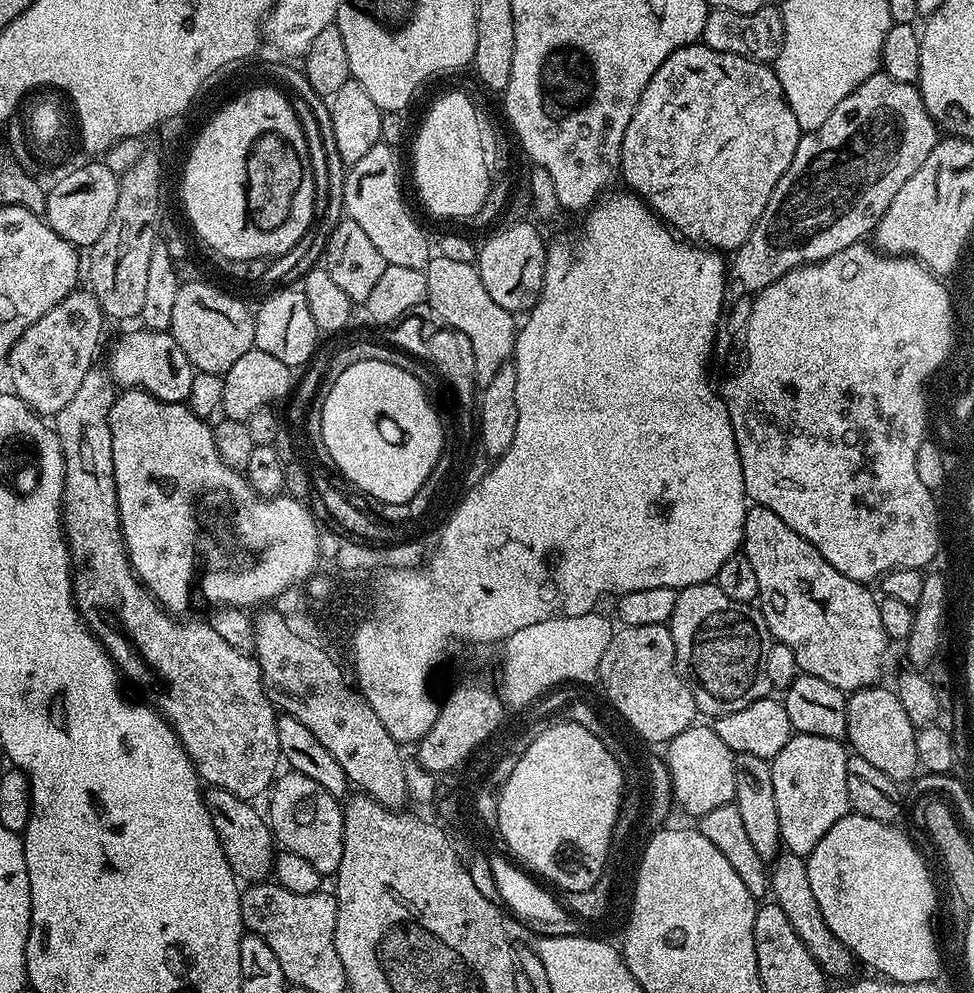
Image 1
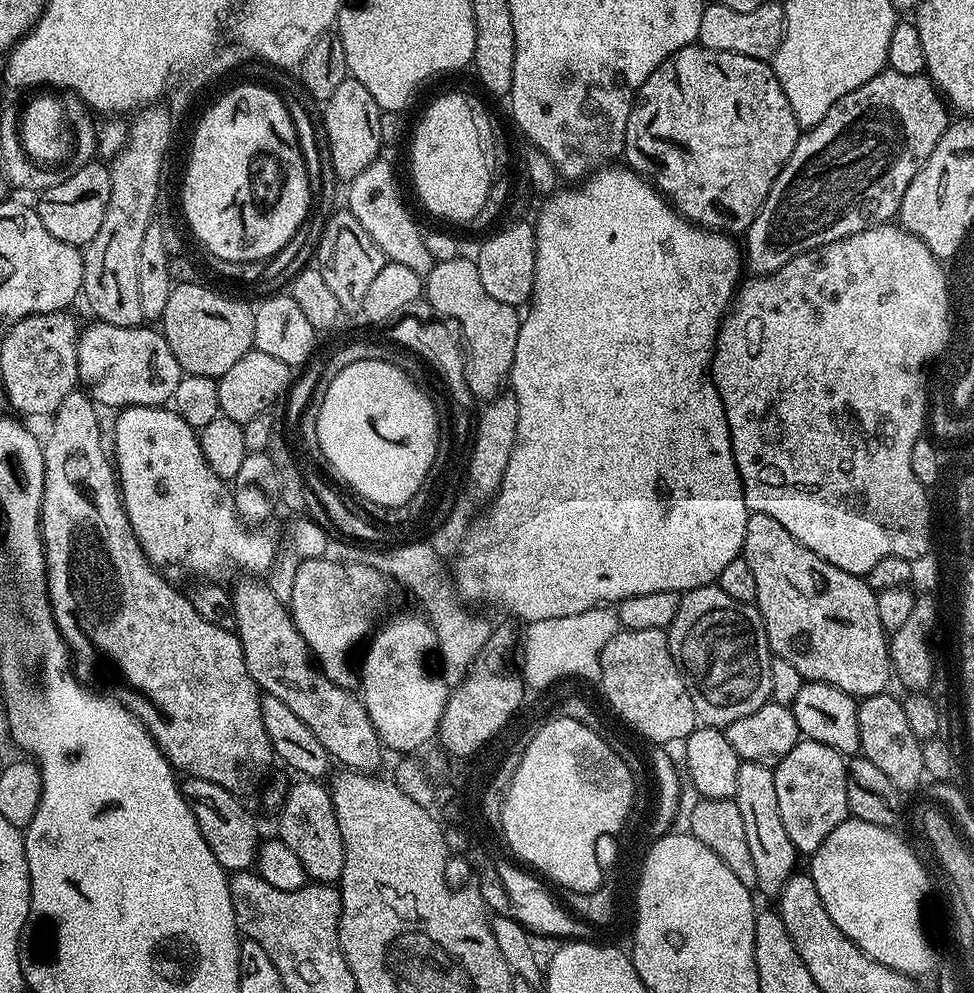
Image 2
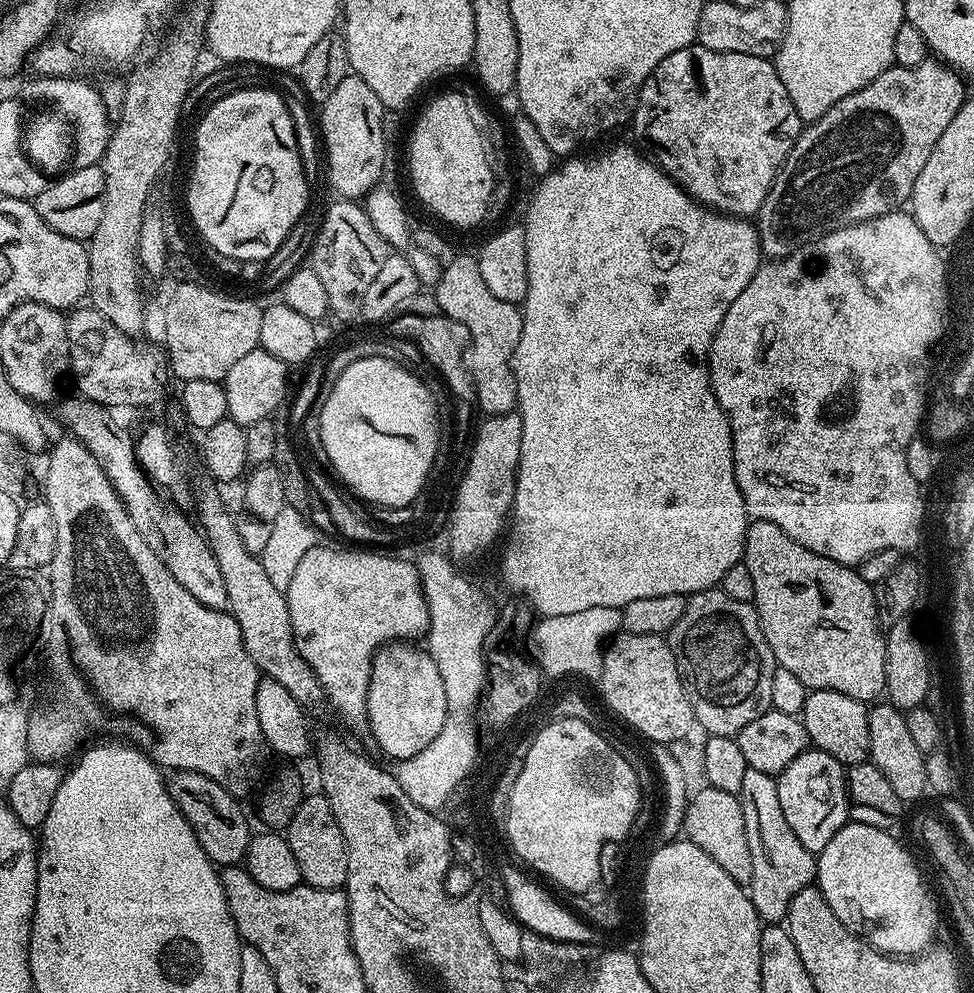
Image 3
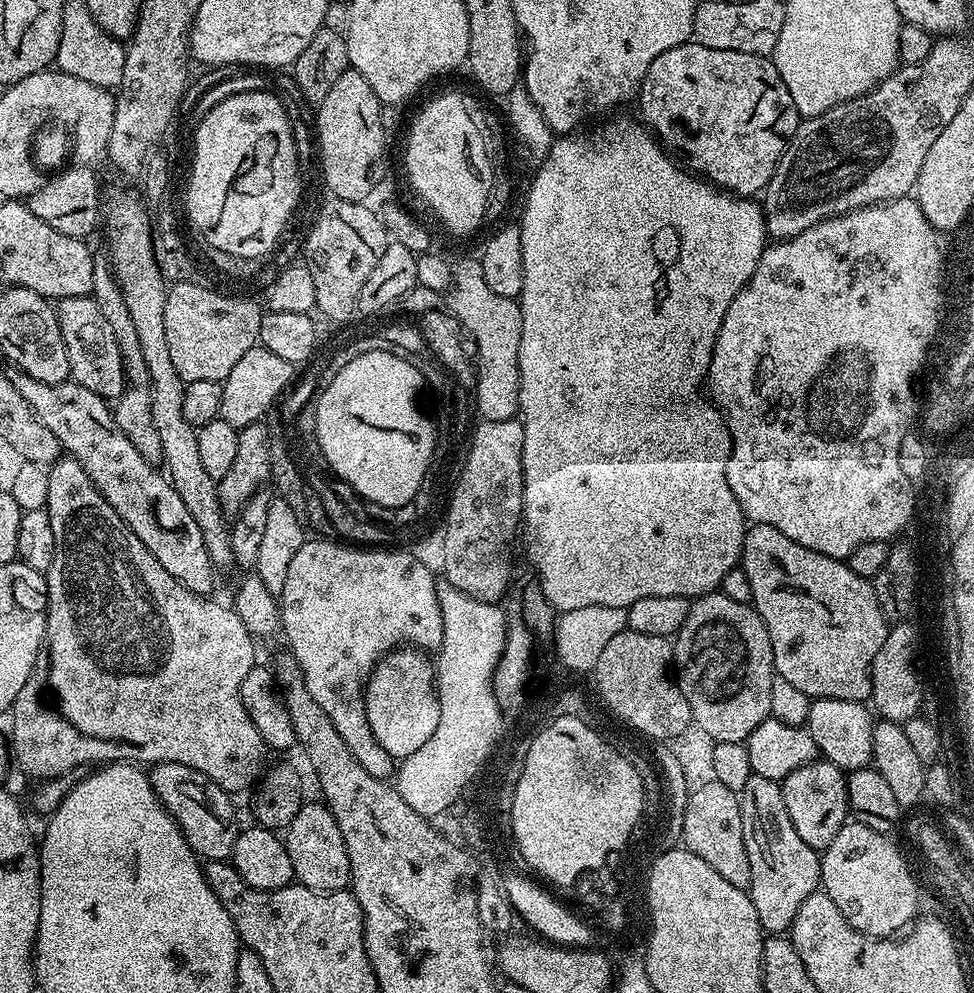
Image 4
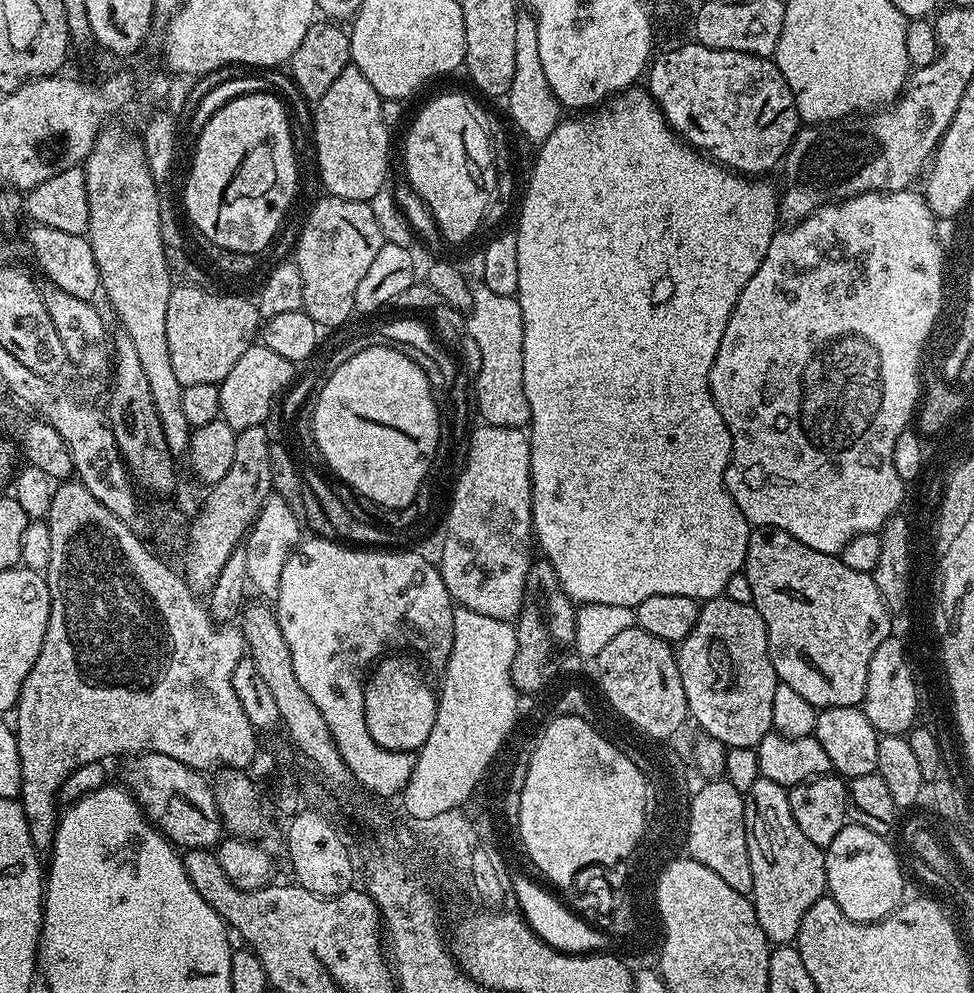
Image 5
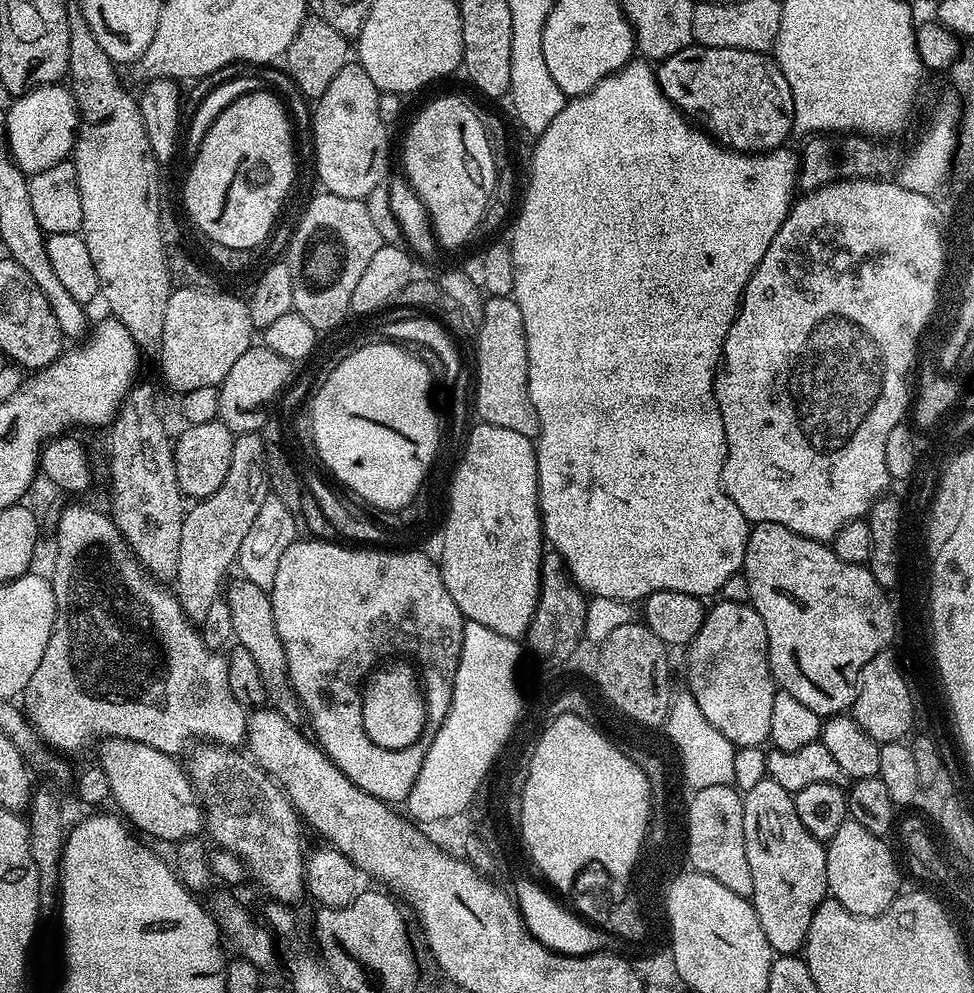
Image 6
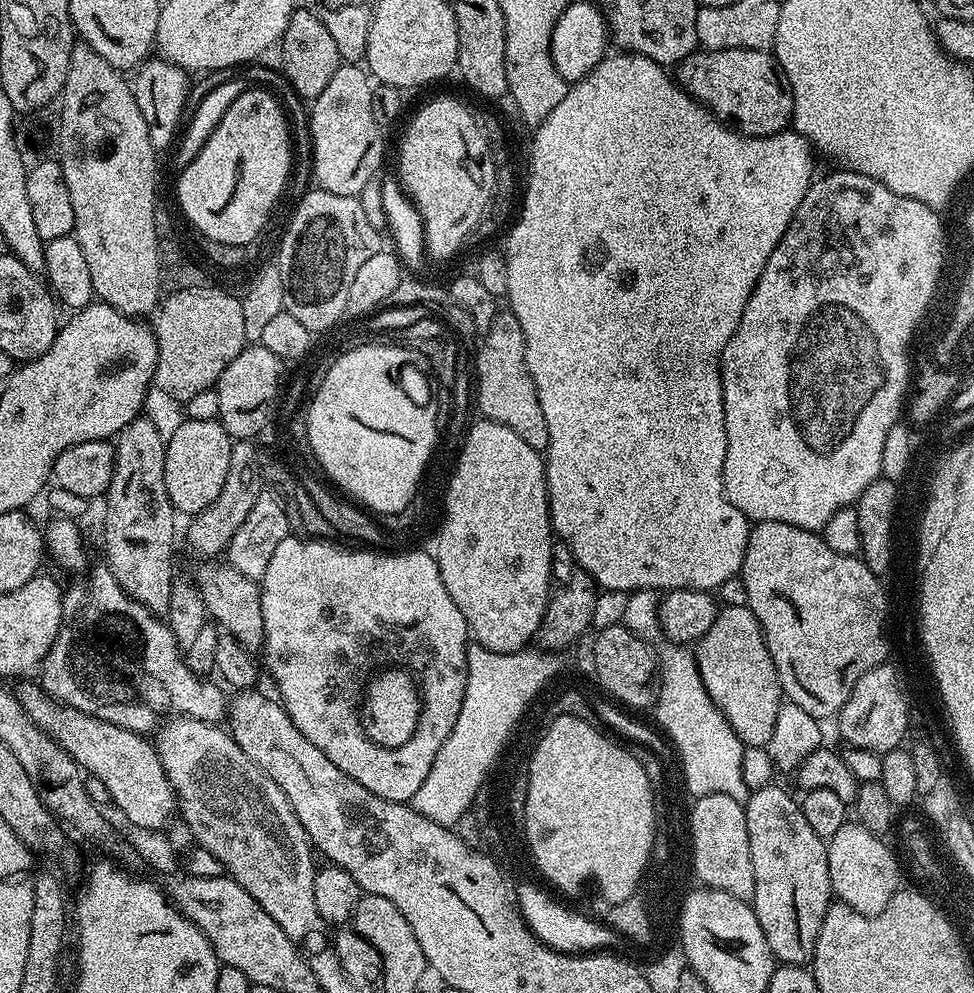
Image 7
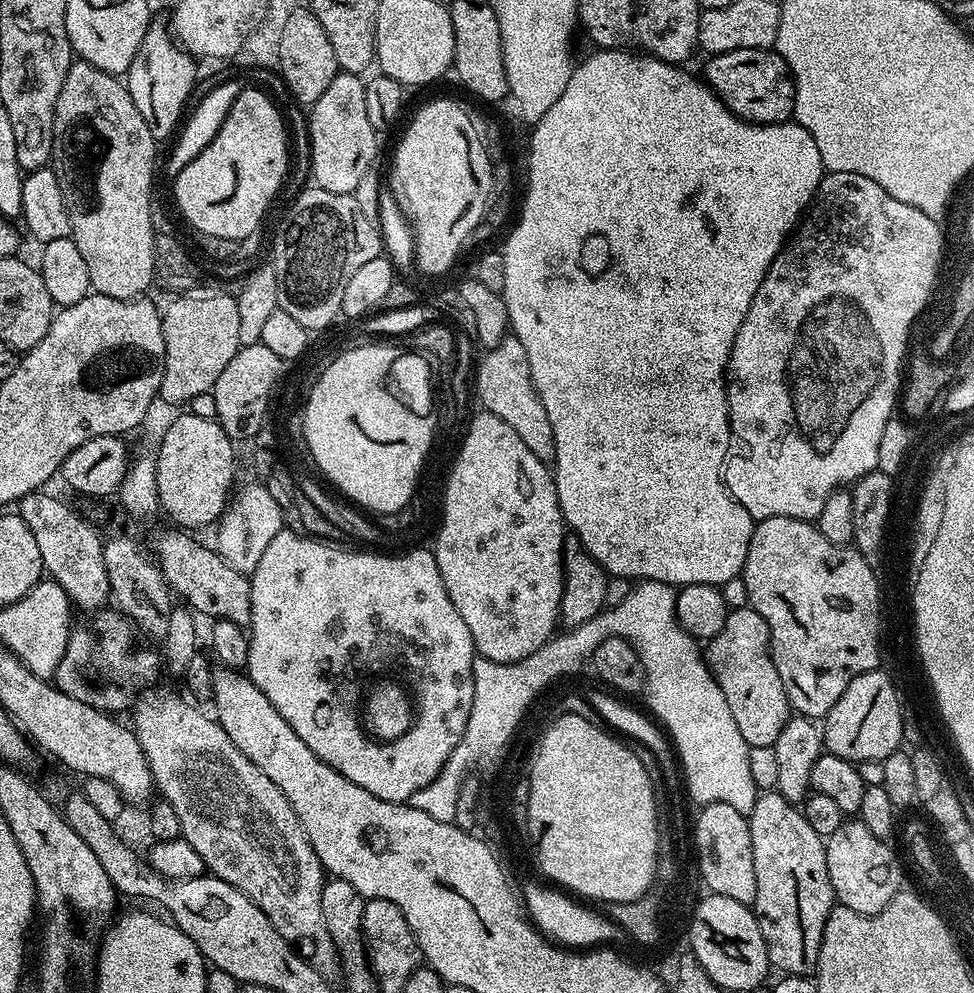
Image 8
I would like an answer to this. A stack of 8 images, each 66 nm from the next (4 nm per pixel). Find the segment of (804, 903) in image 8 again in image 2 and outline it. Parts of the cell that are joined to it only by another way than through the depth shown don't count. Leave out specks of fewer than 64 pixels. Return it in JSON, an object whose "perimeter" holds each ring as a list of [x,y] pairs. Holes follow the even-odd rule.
{"perimeter":[[[743,761],[738,770],[734,799],[738,810],[742,810],[742,826],[746,826],[746,842],[750,845],[750,855],[754,858],[756,888],[772,898],[779,897],[785,882],[797,871],[798,853],[794,842],[790,842],[786,829],[782,827],[772,769],[758,762]]]}

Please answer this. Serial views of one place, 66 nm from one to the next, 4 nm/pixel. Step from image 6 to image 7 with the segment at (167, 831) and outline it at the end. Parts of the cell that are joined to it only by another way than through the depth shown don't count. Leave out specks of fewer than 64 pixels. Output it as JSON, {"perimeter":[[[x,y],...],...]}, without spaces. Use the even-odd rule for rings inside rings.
{"perimeter":[[[36,682],[22,685],[14,693],[26,714],[47,736],[54,738],[54,742],[58,742],[58,746],[62,746],[88,776],[102,780],[109,790],[111,803],[118,805],[131,822],[161,830],[172,824],[178,812],[176,791],[170,786],[170,778],[166,778],[166,770],[162,770],[155,743],[147,735],[74,710],[48,695]]]}

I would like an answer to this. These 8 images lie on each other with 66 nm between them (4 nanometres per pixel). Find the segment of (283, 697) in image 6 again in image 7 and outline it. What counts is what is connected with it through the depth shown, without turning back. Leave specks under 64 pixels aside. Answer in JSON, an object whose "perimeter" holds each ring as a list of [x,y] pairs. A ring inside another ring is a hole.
{"perimeter":[[[204,562],[194,575],[194,583],[200,589],[202,602],[209,617],[227,635],[233,636],[246,650],[260,650],[264,647],[262,626],[262,598],[257,581],[239,573],[227,562]]]}

